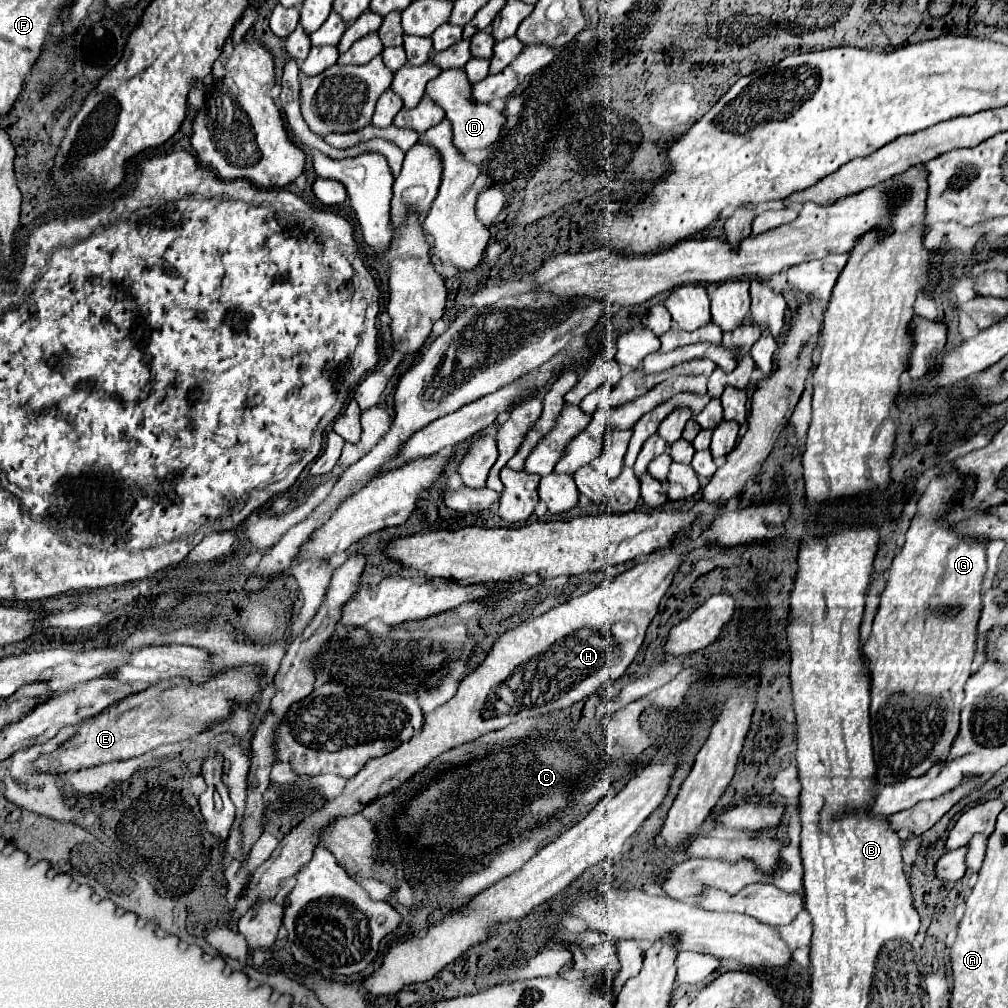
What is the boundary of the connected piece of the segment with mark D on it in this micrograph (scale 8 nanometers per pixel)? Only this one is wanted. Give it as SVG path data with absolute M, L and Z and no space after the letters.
M464 68L442 70L440 76L430 80L426 94L446 110L446 118L450 118L452 130L454 130L454 144L456 144L456 148L460 148L460 152L488 148L498 140L502 126L506 124L506 116L504 116L504 112L492 108L490 104L480 104L472 98L472 84L470 84Z

